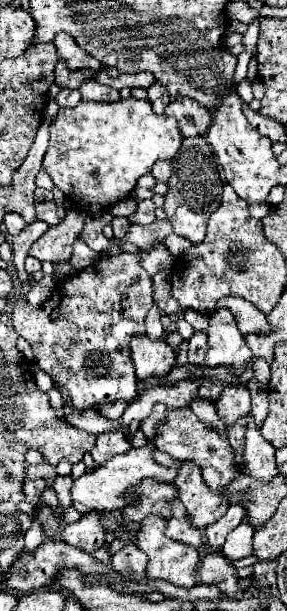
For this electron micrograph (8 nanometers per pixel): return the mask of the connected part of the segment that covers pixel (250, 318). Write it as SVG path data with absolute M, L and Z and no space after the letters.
M235 295L223 297L223 299L219 299L219 303L215 305L215 309L221 309L221 307L227 307L233 313L241 335L265 333L269 329L267 315L261 313L261 311L257 311L249 301L241 299L241 297L235 297Z

